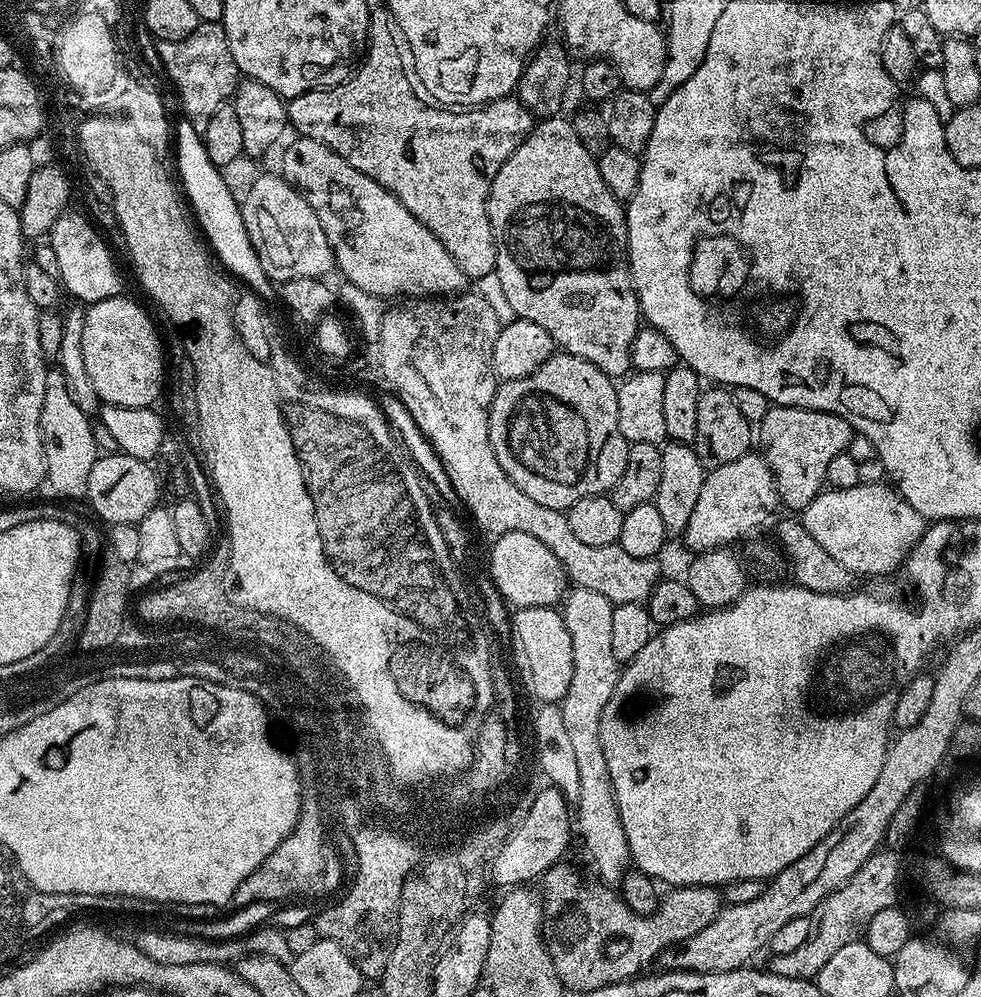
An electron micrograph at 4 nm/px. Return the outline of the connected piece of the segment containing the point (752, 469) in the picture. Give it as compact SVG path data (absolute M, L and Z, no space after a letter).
M750 450L742 458L734 458L734 462L726 462L705 475L682 539L692 554L728 546L733 543L731 540L740 540L759 524L766 523L775 508L778 508L778 497L770 466L763 455L756 453L755 456L755 451Z

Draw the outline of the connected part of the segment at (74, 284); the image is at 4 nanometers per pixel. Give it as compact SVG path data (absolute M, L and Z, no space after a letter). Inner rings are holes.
M73 210L65 211L52 227L50 243L54 246L54 254L58 258L58 279L63 291L73 296L73 301L85 305L97 304L106 298L121 295L120 272L116 269L116 260L108 249L100 232L84 216Z

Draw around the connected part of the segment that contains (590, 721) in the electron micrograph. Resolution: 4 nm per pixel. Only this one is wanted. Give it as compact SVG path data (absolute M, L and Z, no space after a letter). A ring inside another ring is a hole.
M567 589L562 601L566 630L574 642L574 678L570 678L570 690L566 690L560 704L562 722L566 722L566 734L570 738L574 758L578 762L578 799L574 801L574 822L578 827L578 840L584 843L592 864L596 867L599 883L619 885L629 863L628 843L622 830L616 799L612 793L610 770L606 770L606 754L602 754L600 723L602 710L618 686L622 671L621 661L614 658L614 646L610 643L613 604L594 590Z

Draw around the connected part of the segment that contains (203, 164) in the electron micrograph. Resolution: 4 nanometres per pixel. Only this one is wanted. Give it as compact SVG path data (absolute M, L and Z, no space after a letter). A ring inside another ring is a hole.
M186 118L174 128L174 152L176 148L176 172L180 174L181 189L192 209L194 218L206 242L211 247L219 265L238 282L263 300L274 294L274 284L262 269L250 236L246 233L245 220L242 218L241 203L234 200L221 176L219 167L210 161L203 142L203 135Z

